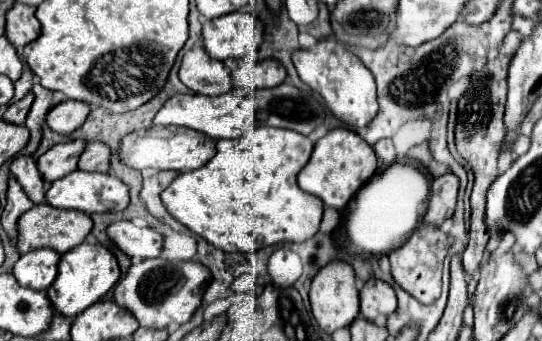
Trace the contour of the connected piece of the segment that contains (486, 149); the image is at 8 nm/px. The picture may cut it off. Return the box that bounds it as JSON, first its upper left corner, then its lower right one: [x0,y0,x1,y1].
[454,29,520,273]

